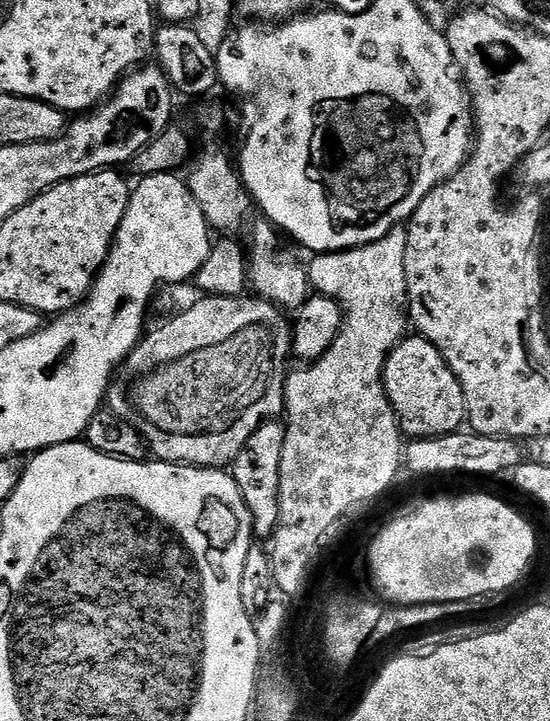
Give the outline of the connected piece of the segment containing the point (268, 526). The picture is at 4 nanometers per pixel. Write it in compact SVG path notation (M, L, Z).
M268 421L247 440L246 446L232 463L232 475L238 482L252 514L253 535L268 540L280 524L281 462L285 446L285 428L281 421Z

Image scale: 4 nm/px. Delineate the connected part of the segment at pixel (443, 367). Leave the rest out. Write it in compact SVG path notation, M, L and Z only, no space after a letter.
M409 335L388 353L388 361L384 367L384 389L390 398L392 409L396 411L396 419L400 421L400 430L405 437L448 436L465 427L468 407L460 379L449 366L448 359L422 335Z

